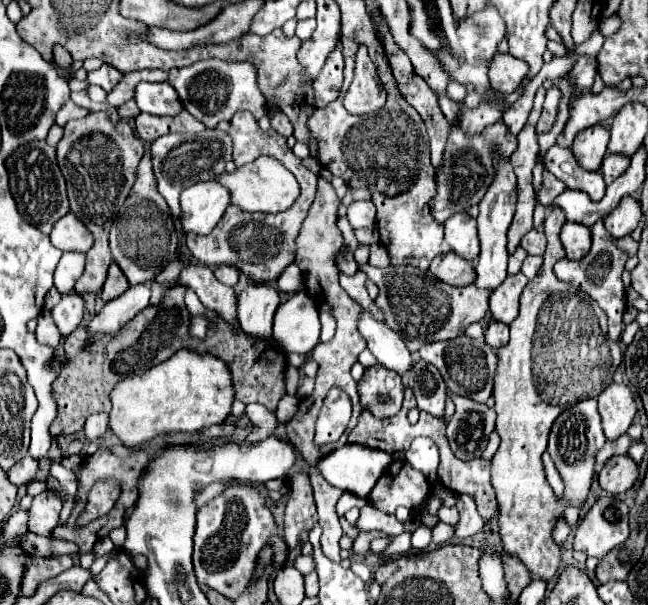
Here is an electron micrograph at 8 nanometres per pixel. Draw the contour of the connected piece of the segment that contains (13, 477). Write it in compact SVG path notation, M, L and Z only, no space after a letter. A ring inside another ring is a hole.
M26 454L18 464L14 464L14 466L6 472L6 476L8 476L8 480L10 480L12 484L22 486L22 484L32 482L32 480L36 478L36 472L38 472L38 460L32 458L30 454Z

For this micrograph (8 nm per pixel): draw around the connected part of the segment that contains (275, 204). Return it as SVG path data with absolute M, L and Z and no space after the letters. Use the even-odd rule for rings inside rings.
M260 156L254 162L236 168L236 172L224 172L224 176L216 176L220 184L230 188L232 204L246 210L246 212L264 212L264 214L278 214L288 210L296 198L300 196L300 186L292 172L288 172L278 160L270 156Z

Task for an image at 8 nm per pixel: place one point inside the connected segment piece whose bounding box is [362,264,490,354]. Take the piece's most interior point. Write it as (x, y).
(422, 309)

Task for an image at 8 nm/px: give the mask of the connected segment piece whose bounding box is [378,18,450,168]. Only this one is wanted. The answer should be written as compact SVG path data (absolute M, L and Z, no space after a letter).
M378 18L378 30L382 32L384 36L384 44L386 44L386 54L388 54L388 62L390 62L390 68L392 68L392 74L396 78L396 84L398 84L398 90L400 94L406 98L406 102L422 116L426 128L428 128L428 136L430 136L430 154L432 154L432 166L440 168L442 164L442 154L444 154L444 146L448 142L448 134L450 134L450 128L448 128L448 120L446 116L442 114L440 106L438 106L438 96L436 92L426 84L426 80L422 76L418 76L412 68L412 62L410 58L394 44L394 40L390 40L390 32L386 28L386 22L382 18Z

